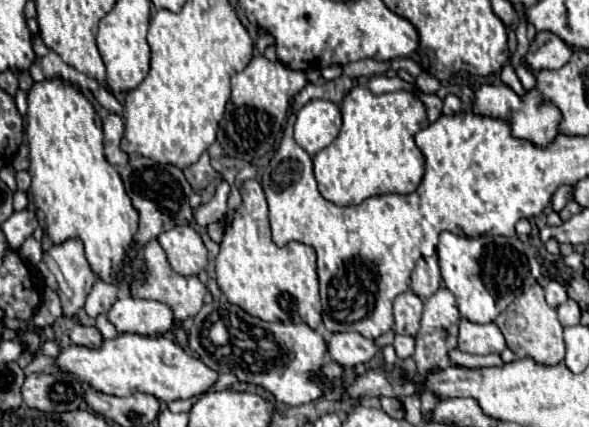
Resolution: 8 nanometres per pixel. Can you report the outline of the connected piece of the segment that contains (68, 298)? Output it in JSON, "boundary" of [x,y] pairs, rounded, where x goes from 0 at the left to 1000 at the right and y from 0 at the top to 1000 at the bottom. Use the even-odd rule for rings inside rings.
{"boundary":[[[115,560],[115,564],[102,569],[102,574],[88,574],[88,578],[75,593],[75,602],[71,602],[71,611],[68,611],[68,630],[75,635],[78,667],[88,672],[88,677],[98,686],[112,742],[129,738],[132,724],[143,719],[143,705],[146,705],[146,696],[149,696],[149,686],[153,686],[153,677],[156,677],[156,667],[160,667],[160,658],[163,658],[163,649],[166,649],[166,644],[153,630],[153,621],[149,621],[149,611],[146,611],[146,602],[143,602],[143,578],[139,578],[139,564],[136,564],[136,560]],[[88,616],[95,616],[95,635],[98,635],[95,644],[92,644],[92,635],[88,635]]]}

